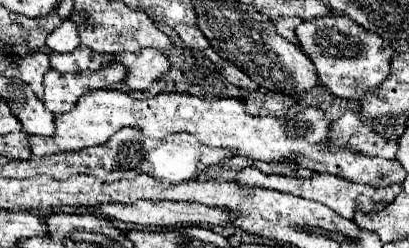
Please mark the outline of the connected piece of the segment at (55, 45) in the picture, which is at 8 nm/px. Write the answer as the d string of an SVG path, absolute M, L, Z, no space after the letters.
M70 19L63 21L46 39L46 46L57 53L75 51L79 45L78 27Z

